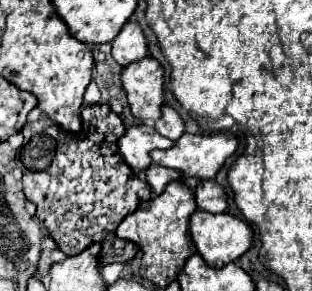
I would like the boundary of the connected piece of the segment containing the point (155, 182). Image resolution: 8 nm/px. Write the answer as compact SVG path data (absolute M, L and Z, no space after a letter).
M148 165L148 169L144 171L146 175L146 183L152 187L152 191L156 195L160 195L166 187L166 183L170 183L172 179L178 179L178 175L170 175L170 173L162 173L162 167L160 165Z

